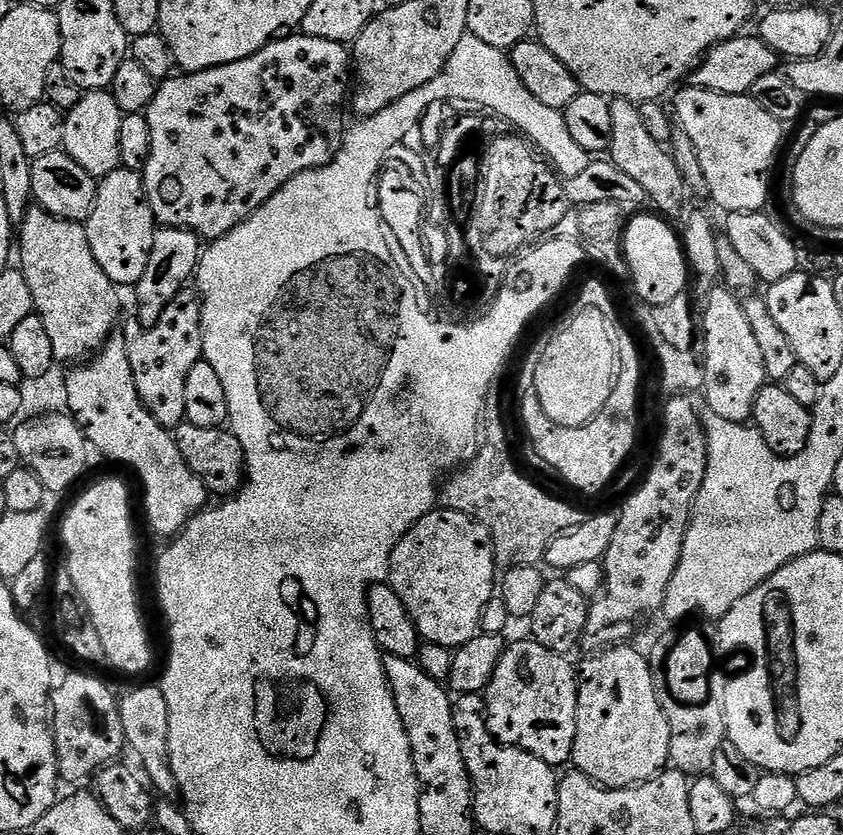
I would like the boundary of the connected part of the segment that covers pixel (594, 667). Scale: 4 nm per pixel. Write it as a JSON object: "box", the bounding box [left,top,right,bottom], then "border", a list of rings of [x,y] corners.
{"box":[571,646,670,788],"border":[[[613,646],[597,651],[584,665],[578,668],[578,687],[576,690],[576,737],[574,738],[574,750],[572,751],[571,763],[575,771],[584,773],[595,783],[606,788],[633,788],[635,784],[642,784],[645,780],[651,780],[660,772],[665,771],[669,763],[668,755],[670,754],[670,726],[666,722],[666,714],[658,702],[658,694],[654,690],[652,681],[652,671],[648,665],[645,653],[642,651],[635,652],[632,646]]]}

